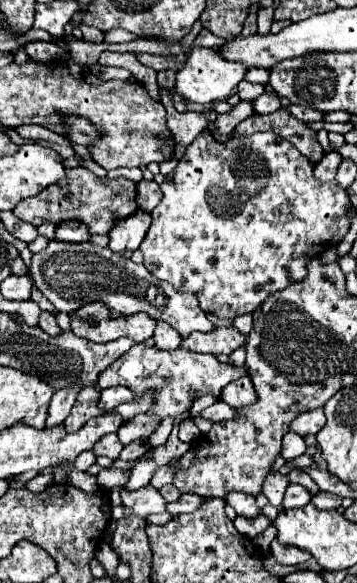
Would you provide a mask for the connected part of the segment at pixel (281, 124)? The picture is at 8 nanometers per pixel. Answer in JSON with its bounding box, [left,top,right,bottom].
[234,108,324,164]

